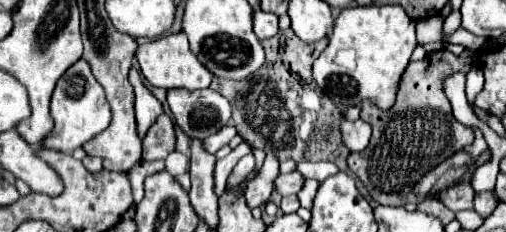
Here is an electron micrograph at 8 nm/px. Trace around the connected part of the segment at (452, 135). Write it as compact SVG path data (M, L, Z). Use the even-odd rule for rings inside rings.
M445 49L433 51L433 53L425 55L425 59L409 63L409 67L405 69L405 77L401 79L401 89L397 93L397 105L393 105L393 109L381 111L369 103L361 105L361 119L371 125L373 137L371 137L371 143L365 151L349 155L347 165L361 179L361 183L367 187L373 201L377 201L379 205L397 205L397 207L403 207L407 203L415 203L413 185L417 183L417 179L423 173L427 173L429 169L433 169L435 165L439 165L441 161L445 161L455 151L473 143L473 129L461 125L451 115L451 105L449 105L449 99L445 95L443 81L453 73L467 73L475 65L475 61L477 61L477 53L469 51L469 49L465 49L463 55L459 55L459 57L453 55L451 51L445 51Z

